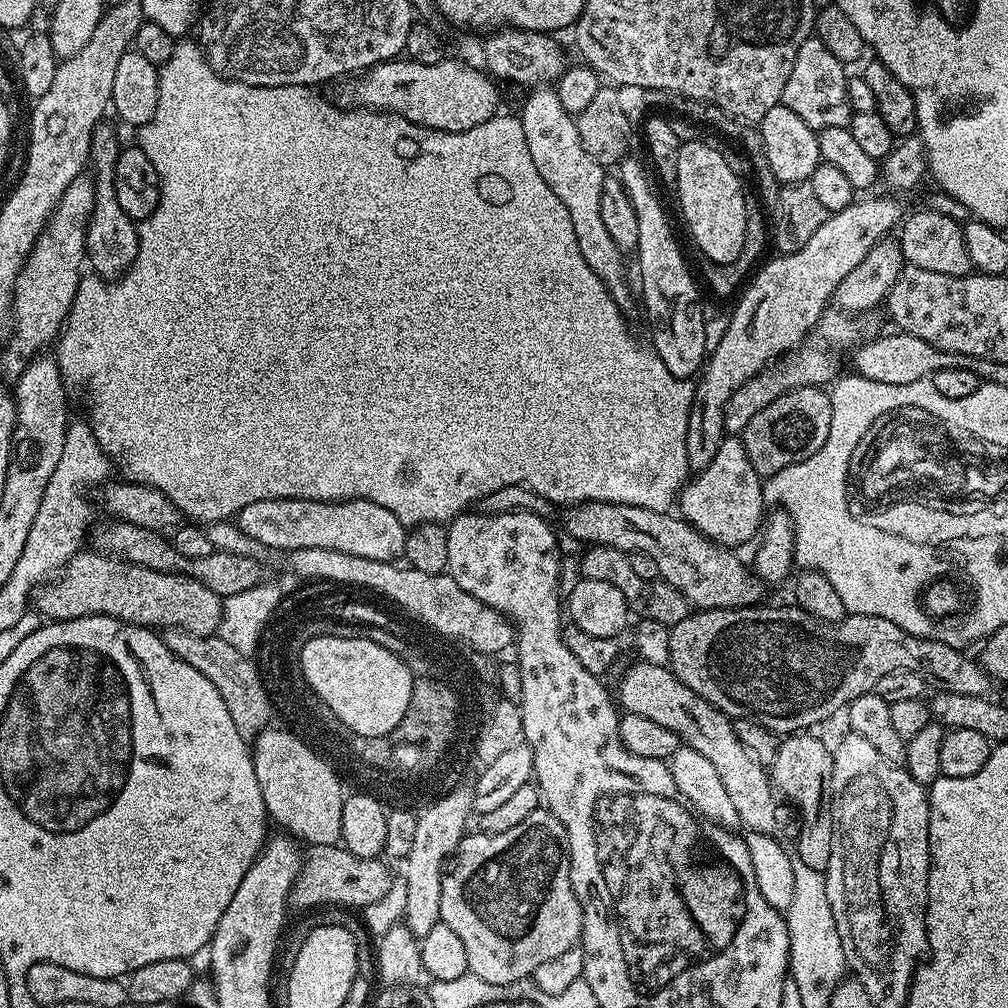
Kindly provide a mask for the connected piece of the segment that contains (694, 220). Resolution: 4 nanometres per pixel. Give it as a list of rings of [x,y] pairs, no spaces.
[[[685,139],[678,150],[678,162],[674,173],[676,179],[676,196],[680,199],[680,212],[688,223],[688,232],[694,243],[700,247],[704,260],[713,260],[719,264],[734,262],[744,249],[746,238],[746,189],[740,185],[734,169],[728,165],[728,160],[712,144],[703,144],[700,140]]]

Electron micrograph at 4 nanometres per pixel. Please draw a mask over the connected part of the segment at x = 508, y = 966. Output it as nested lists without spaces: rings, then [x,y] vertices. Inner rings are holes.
[[[541,810],[530,814],[530,818],[526,818],[518,826],[514,826],[510,830],[505,830],[502,834],[494,834],[493,836],[489,832],[481,832],[479,830],[473,831],[474,834],[465,834],[460,840],[460,845],[457,846],[456,851],[452,853],[445,869],[444,877],[442,878],[442,906],[440,907],[440,923],[450,926],[450,930],[454,930],[454,934],[458,934],[458,938],[462,941],[462,947],[466,949],[466,962],[468,963],[468,970],[473,972],[478,978],[482,978],[482,982],[490,982],[491,984],[503,984],[505,986],[511,986],[516,984],[519,980],[535,977],[538,966],[542,966],[542,962],[550,962],[550,958],[558,958],[558,954],[566,954],[566,950],[577,947],[580,943],[580,931],[582,930],[582,906],[578,902],[578,898],[574,894],[572,889],[572,883],[570,882],[570,854],[568,852],[568,835],[566,830],[562,826],[562,822],[558,822],[558,818],[554,818],[552,813],[547,810]]]

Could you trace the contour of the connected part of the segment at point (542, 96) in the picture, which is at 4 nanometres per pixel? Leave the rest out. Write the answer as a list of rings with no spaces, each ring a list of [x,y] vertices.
[[[540,86],[528,96],[524,109],[518,112],[522,122],[522,130],[526,130],[526,146],[530,146],[530,158],[534,158],[534,166],[538,166],[538,174],[546,181],[546,186],[558,194],[558,202],[566,206],[570,214],[570,223],[574,226],[574,238],[578,238],[578,250],[582,250],[582,258],[586,258],[586,266],[598,274],[600,281],[608,288],[612,300],[620,311],[631,313],[634,289],[628,282],[626,256],[614,246],[614,238],[606,231],[602,223],[601,199],[602,182],[606,175],[605,165],[594,162],[590,153],[582,146],[582,138],[578,138],[578,126],[572,115],[558,102],[555,87]]]

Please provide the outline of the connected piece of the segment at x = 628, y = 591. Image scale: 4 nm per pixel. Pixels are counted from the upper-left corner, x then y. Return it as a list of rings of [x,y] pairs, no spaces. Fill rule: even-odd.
[[[594,544],[587,550],[589,552],[585,556],[579,557],[581,577],[594,582],[610,582],[610,586],[618,586],[618,590],[622,590],[626,598],[629,609],[635,615],[637,612],[637,617],[671,626],[682,622],[682,618],[688,616],[690,605],[685,596],[664,580],[638,578],[638,574],[634,574],[634,566],[630,566],[629,553],[605,544]]]

